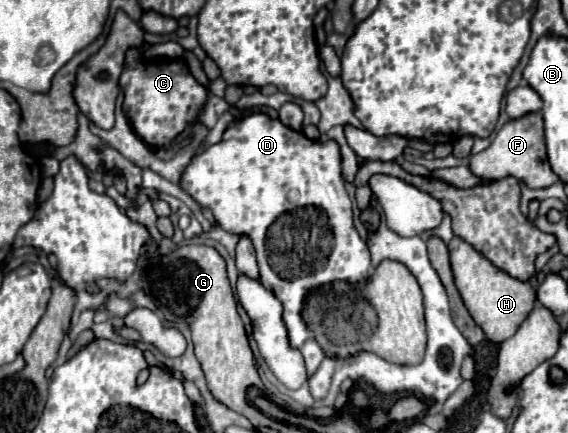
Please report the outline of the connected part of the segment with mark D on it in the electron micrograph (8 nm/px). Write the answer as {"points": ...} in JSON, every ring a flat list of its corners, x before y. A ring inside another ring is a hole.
{"points":[[250,113,246,115,244,119,234,119,222,139,216,143,216,145,210,145,206,151,200,151,198,155,194,155,190,159,190,163,186,165,186,169,182,171,182,177,180,177,180,187,200,205,200,207,208,207,212,213,214,213,214,219,218,221,220,225,220,219,218,217,224,217,224,229,228,233,234,233,234,235,246,235,254,249,256,249,256,255,258,255,258,267,260,267,260,283,266,287,266,289,272,289,272,293,282,301,284,305,284,323,286,323,286,329,288,329,288,337,290,337,290,345,292,347,300,347,310,335,312,331,308,329,306,321,302,319,302,307,304,307,304,299,310,291,322,287,322,285,328,285,328,283,334,283,334,281,346,281,350,285,354,283,360,283,360,281,366,281,370,277,370,251,368,251,368,245,360,239,356,227,354,227,354,219,352,219,352,201,344,189,344,181,342,181,342,157,340,157,340,147,336,141,326,141,326,143,320,143,320,141,312,141,308,137,304,137,304,133,300,131,294,131,286,125,282,125,278,119,270,119,268,115,264,113],[270,255,284,255,286,261,290,259,290,265,288,267,280,267,282,263,272,263]]}

